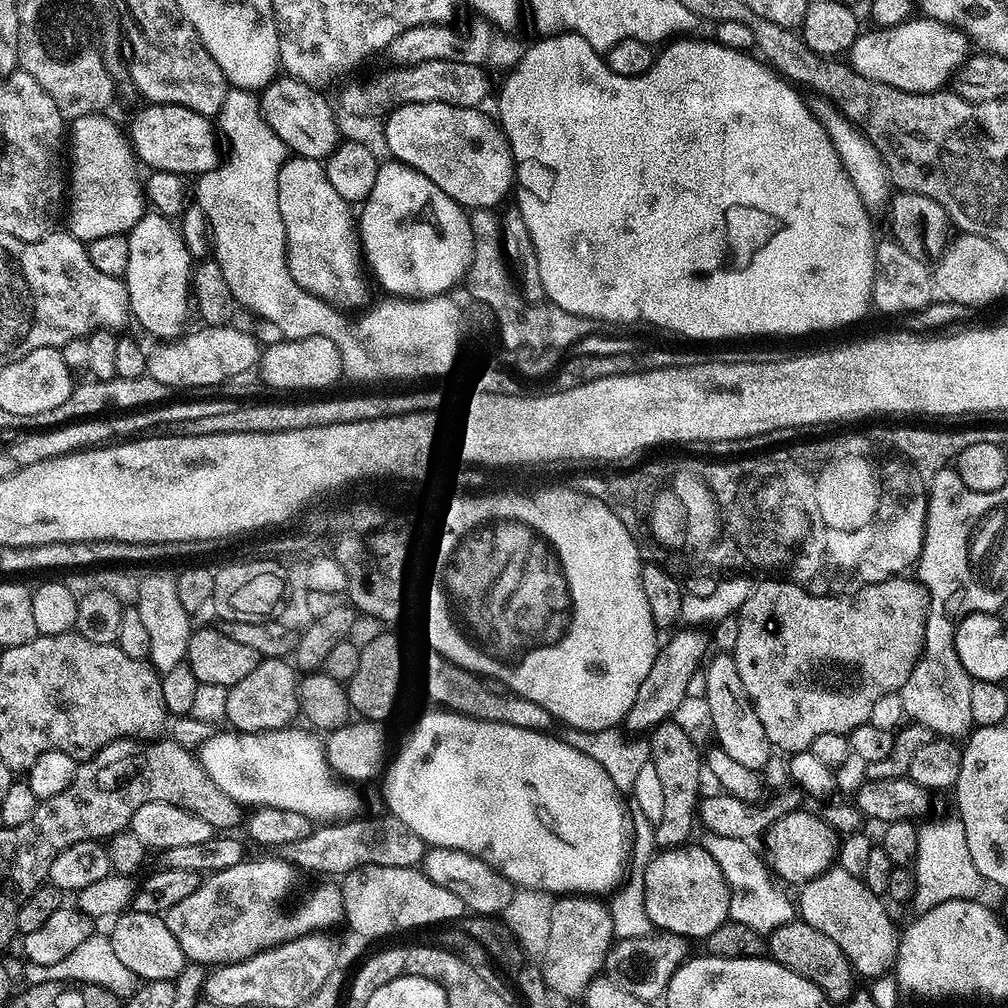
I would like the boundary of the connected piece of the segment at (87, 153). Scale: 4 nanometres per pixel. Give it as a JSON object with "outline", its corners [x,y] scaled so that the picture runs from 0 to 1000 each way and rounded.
{"outline":[[[92,113],[89,115],[78,115],[77,118],[70,120],[69,139],[71,135],[71,175],[69,171],[69,186],[65,190],[65,202],[67,198],[67,222],[66,229],[70,230],[75,238],[90,240],[95,237],[105,236],[109,233],[124,233],[130,230],[131,225],[139,219],[140,214],[145,209],[145,194],[141,189],[141,179],[135,176],[135,167],[137,168],[137,156],[129,142],[128,136],[119,132],[119,127],[113,120],[107,116],[107,113]]]}

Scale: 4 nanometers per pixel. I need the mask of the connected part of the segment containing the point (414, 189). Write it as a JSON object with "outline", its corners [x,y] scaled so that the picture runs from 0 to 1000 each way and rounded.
{"outline":[[[384,162],[377,163],[371,188],[360,199],[361,211],[355,214],[355,233],[367,270],[377,277],[381,290],[390,295],[416,296],[443,291],[443,286],[464,269],[465,215],[457,212],[454,203],[435,188],[427,177],[406,163]]]}

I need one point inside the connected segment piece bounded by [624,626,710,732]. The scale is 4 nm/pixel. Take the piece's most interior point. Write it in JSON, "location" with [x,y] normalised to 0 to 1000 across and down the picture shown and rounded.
{"location":[657,687]}

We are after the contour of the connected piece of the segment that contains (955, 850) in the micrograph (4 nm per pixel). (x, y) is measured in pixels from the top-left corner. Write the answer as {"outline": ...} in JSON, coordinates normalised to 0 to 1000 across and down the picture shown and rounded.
{"outline":[[[943,812],[937,815],[916,818],[913,821],[911,831],[911,847],[907,858],[907,868],[909,870],[908,892],[921,893],[934,897],[939,893],[958,893],[971,890],[974,870],[970,867],[970,859],[966,859],[966,851],[962,851],[962,839],[958,839],[958,823],[950,812]]]}

